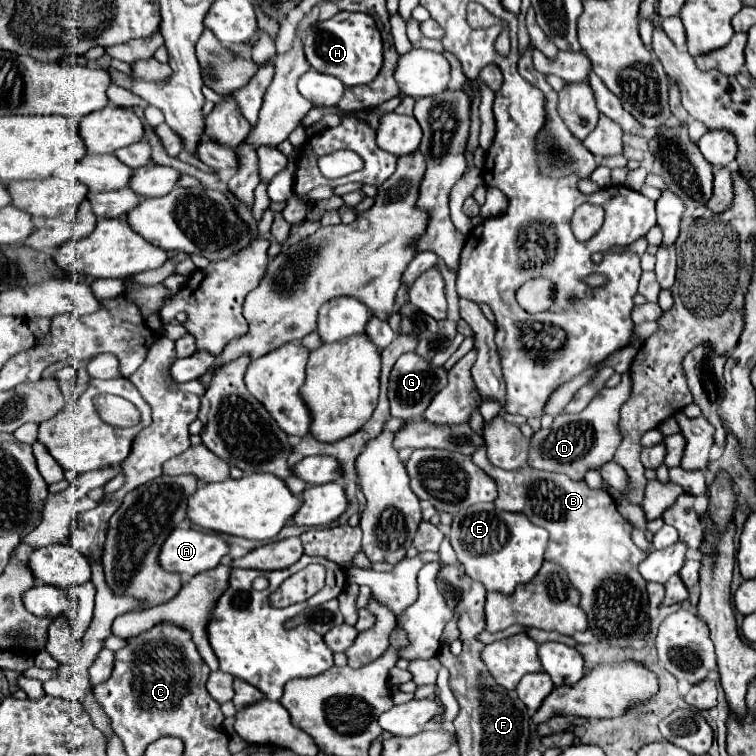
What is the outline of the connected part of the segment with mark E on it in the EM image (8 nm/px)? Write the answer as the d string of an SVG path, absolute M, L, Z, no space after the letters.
M477 503L453 517L449 539L473 581L481 581L487 591L509 595L519 583L529 583L541 569L549 533L533 525L523 513L507 513L499 511L493 503Z

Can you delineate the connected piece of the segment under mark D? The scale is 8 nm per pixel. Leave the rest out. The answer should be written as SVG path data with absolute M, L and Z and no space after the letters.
M625 373L617 387L601 389L601 393L597 393L581 413L557 415L549 429L537 431L529 441L529 465L551 473L565 473L573 481L579 481L589 469L599 469L603 463L611 461L621 443L619 409L629 399L629 393L631 377Z

